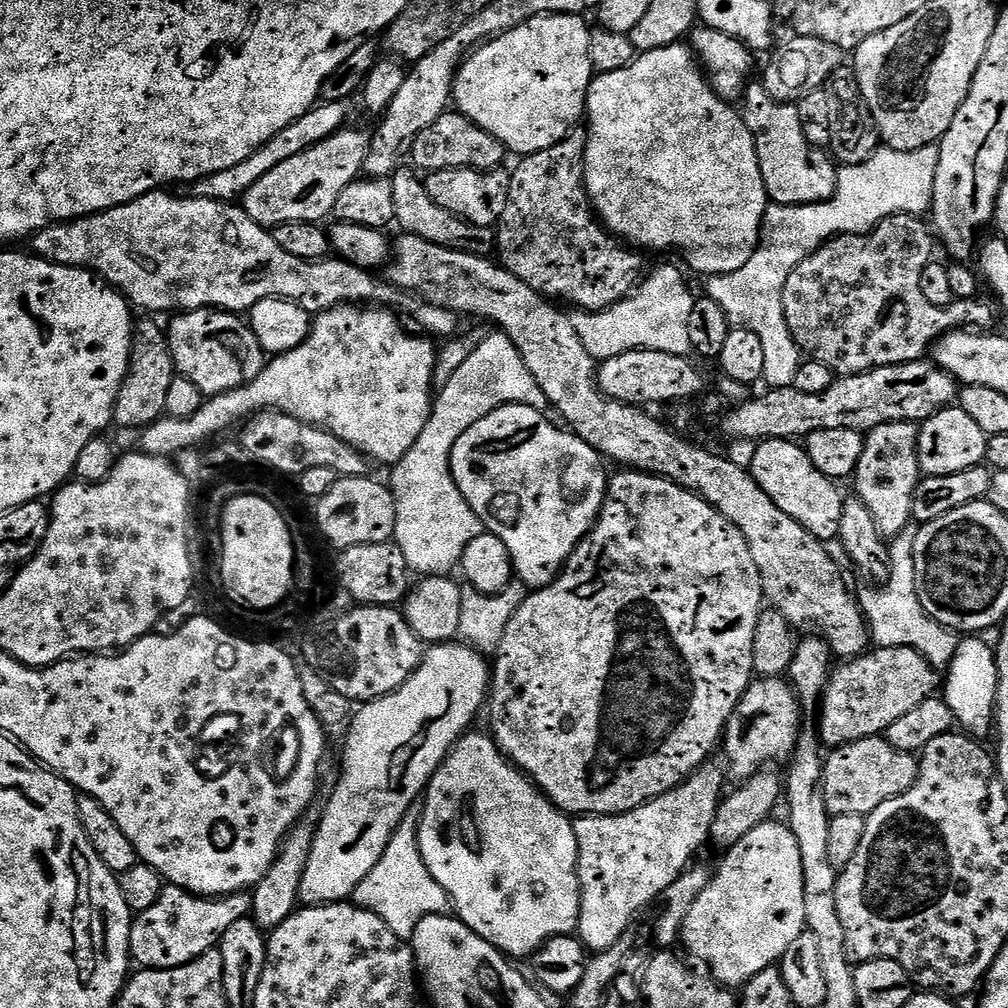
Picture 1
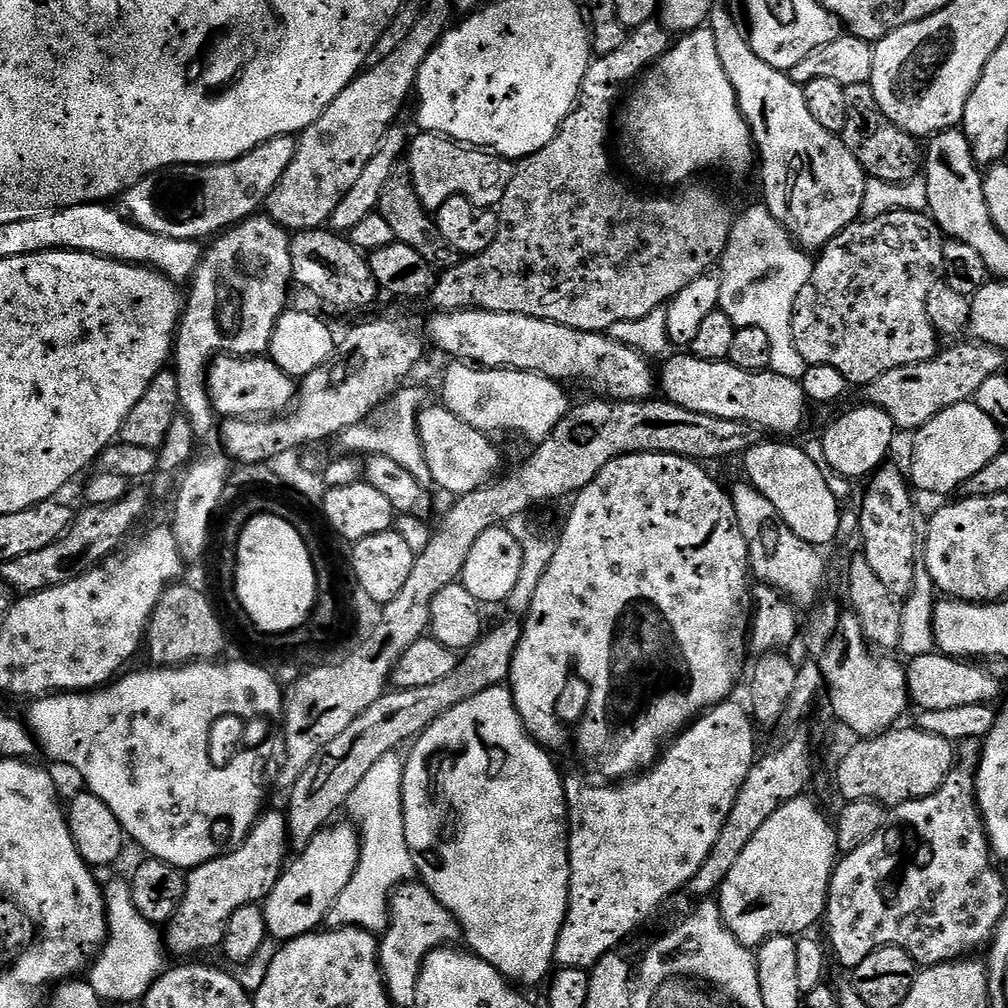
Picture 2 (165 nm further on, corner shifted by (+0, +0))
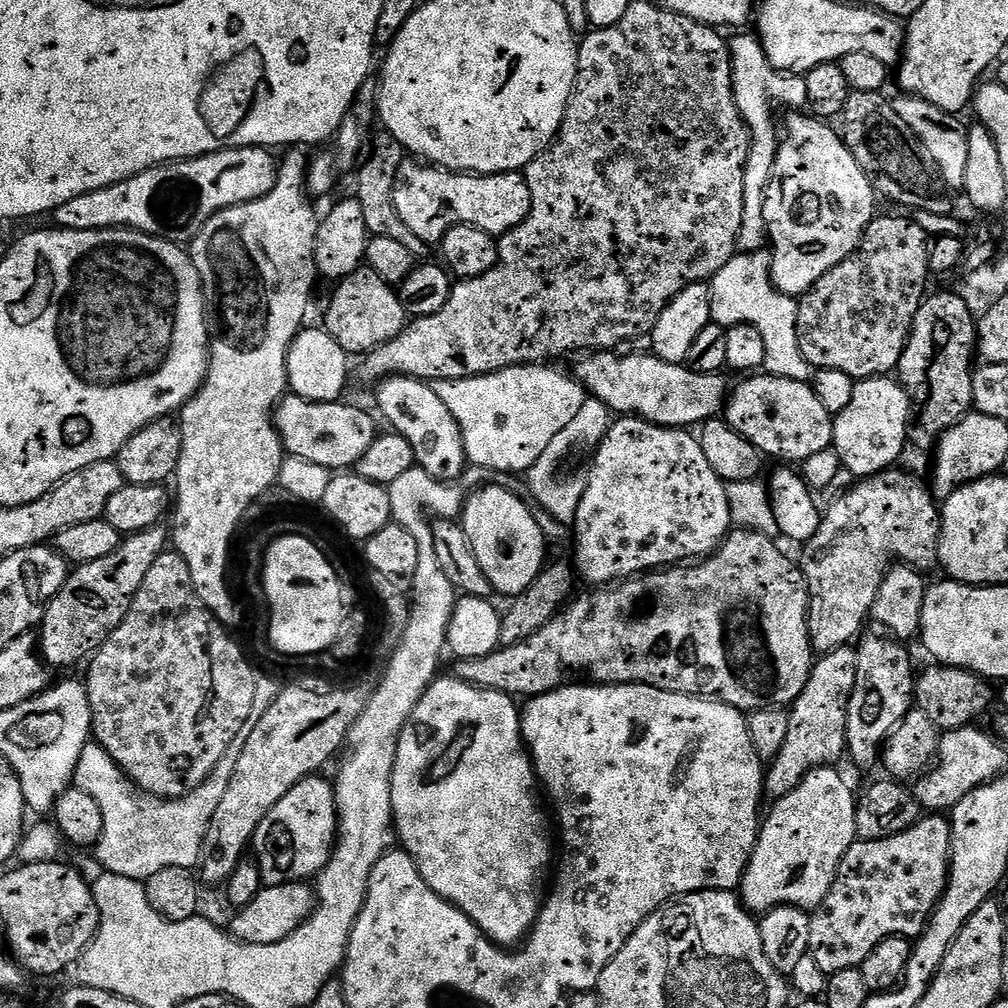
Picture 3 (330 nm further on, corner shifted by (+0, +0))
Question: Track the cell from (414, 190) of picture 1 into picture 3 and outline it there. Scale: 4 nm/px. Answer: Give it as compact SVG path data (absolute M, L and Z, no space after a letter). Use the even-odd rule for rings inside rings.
M380 130L376 137L371 137L370 147L366 155L359 161L356 176L356 192L354 198L362 206L362 218L366 218L366 226L372 236L381 236L382 238L395 238L401 246L406 246L410 254L414 257L423 257L426 242L398 218L398 210L394 210L394 182L400 169L400 164L406 159L404 147L393 138L390 133Z

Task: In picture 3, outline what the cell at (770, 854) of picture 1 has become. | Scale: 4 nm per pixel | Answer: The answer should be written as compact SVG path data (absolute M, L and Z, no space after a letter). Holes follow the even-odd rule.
M829 766L814 770L786 798L771 805L772 813L763 817L760 837L752 851L750 862L740 879L738 895L745 908L753 914L763 914L775 908L803 908L815 910L826 898L836 877L842 858L851 850L856 839L856 802L857 793Z

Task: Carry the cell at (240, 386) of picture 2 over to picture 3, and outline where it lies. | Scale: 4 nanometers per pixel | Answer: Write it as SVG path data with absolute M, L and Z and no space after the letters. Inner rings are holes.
M295 394L285 395L276 405L274 413L276 432L280 435L280 442L284 445L285 453L289 457L296 457L329 470L351 469L360 460L362 454L370 448L370 442L374 442L378 427L376 428L371 414L366 409L351 408L350 405L344 403L335 400L314 402Z

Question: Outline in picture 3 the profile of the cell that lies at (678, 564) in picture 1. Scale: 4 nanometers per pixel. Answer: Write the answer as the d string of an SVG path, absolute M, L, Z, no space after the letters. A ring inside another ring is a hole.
M624 414L611 421L608 432L595 445L594 450L596 450L596 457L592 460L592 469L589 470L588 474L586 473L585 492L578 504L574 521L574 540L576 536L574 568L579 579L581 576L582 579L589 580L587 582L589 585L599 586L619 582L626 576L635 576L657 568L676 566L689 558L706 558L719 548L721 540L728 535L733 527L734 523L731 518L730 504L727 502L725 481L720 479L714 470L714 466L710 466L710 462L706 462L706 454L702 454L699 439L691 431L683 428L663 428L660 424L651 424L649 420L642 420L638 416Z

